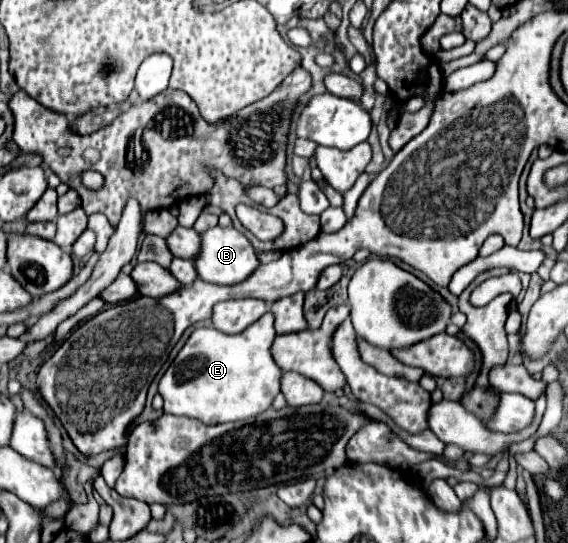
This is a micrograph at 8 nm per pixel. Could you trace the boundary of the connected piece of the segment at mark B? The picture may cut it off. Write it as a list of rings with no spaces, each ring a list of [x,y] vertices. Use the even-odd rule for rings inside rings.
[[[213,227],[205,233],[201,233],[201,253],[195,261],[197,275],[213,285],[237,285],[239,281],[245,281],[245,277],[251,277],[251,273],[259,267],[257,251],[253,249],[251,241],[233,227]]]

